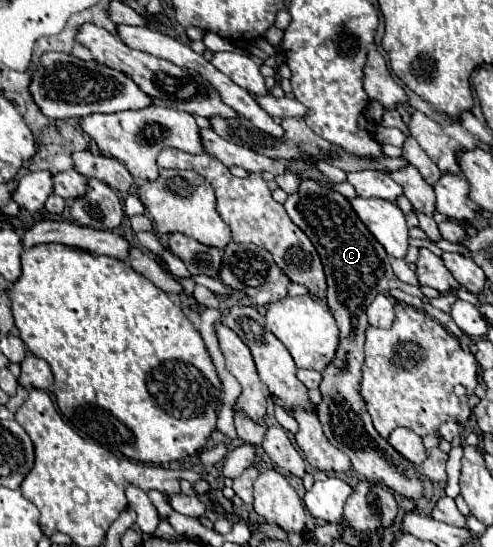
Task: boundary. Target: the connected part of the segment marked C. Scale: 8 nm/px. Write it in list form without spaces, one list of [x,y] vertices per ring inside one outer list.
[[[300,177],[300,187],[298,187],[298,193],[296,193],[296,209],[288,209],[286,213],[292,219],[292,223],[298,225],[308,235],[308,239],[312,241],[312,245],[316,247],[316,251],[320,255],[320,261],[322,261],[324,273],[326,273],[326,281],[328,281],[326,301],[328,301],[328,307],[330,307],[334,319],[338,321],[338,327],[340,327],[340,345],[338,345],[338,351],[336,351],[336,359],[334,359],[334,363],[330,363],[324,369],[324,373],[322,373],[324,377],[322,377],[322,383],[320,383],[322,403],[318,405],[318,415],[320,415],[324,433],[330,439],[330,443],[334,443],[334,447],[338,447],[340,451],[344,451],[350,457],[352,469],[356,473],[364,475],[368,481],[386,485],[388,489],[396,491],[398,495],[402,495],[406,499],[418,501],[418,499],[424,497],[424,481],[422,481],[424,477],[416,471],[414,463],[404,459],[386,439],[382,439],[374,431],[372,419],[370,419],[370,415],[366,415],[366,407],[362,407],[362,395],[358,395],[358,379],[362,379],[360,367],[364,363],[364,331],[368,327],[366,307],[372,303],[372,299],[378,293],[386,293],[390,289],[400,289],[404,293],[416,295],[416,297],[424,297],[424,295],[422,295],[420,287],[406,285],[394,275],[394,271],[390,267],[390,257],[384,251],[384,247],[374,239],[374,235],[360,221],[360,217],[356,215],[356,211],[350,205],[350,201],[344,195],[340,195],[338,191],[334,191],[330,185]]]

